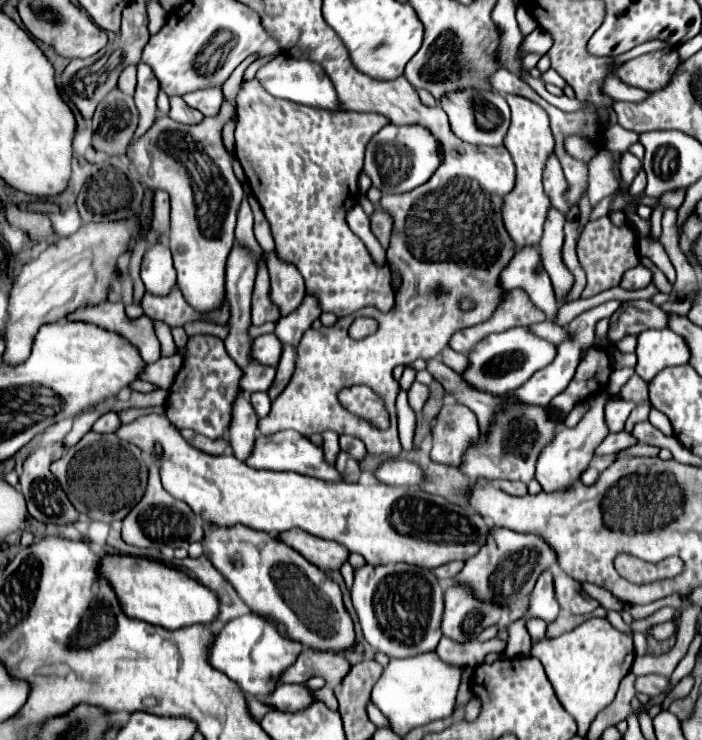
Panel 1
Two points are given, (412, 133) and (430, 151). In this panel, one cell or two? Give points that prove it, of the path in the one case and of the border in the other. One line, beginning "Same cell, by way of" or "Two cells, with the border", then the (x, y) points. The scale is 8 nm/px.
Same cell, by way of (423, 144)

